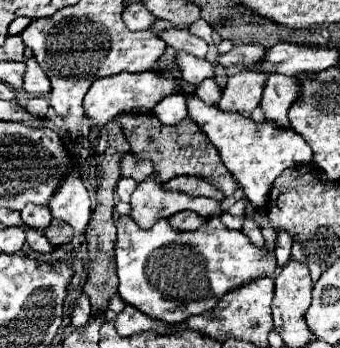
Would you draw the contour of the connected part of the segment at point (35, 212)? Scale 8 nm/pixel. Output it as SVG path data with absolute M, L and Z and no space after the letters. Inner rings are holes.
M25 205L21 211L21 219L25 225L29 227L37 227L37 229L45 229L51 223L51 213L47 211L47 207L41 205Z

